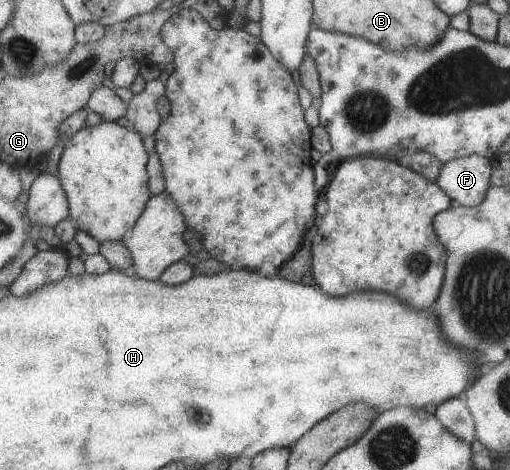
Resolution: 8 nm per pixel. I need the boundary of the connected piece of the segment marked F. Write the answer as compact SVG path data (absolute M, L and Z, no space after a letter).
M478 154L446 162L436 180L455 204L479 206L492 186L493 161Z

